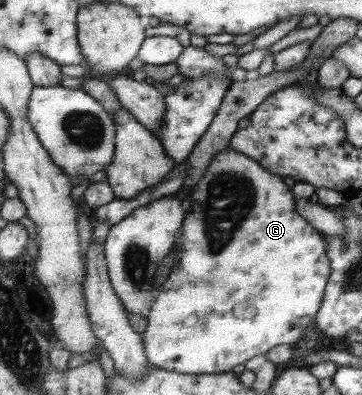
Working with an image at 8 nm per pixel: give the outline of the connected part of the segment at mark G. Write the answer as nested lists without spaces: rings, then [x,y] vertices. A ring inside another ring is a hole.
[[[229,147],[212,161],[193,192],[191,211],[184,219],[179,240],[173,249],[176,264],[172,274],[179,287],[161,287],[146,316],[148,323],[142,336],[150,363],[187,375],[229,373],[277,345],[298,345],[299,339],[304,337],[303,329],[311,323],[311,317],[321,305],[330,273],[330,260],[326,256],[323,235],[298,214],[296,201],[283,177],[267,171],[261,163],[244,153]],[[187,248],[211,253],[213,267],[207,279],[211,283],[193,283],[193,287],[183,287],[185,275],[176,269],[181,265]],[[239,305],[249,309],[253,307],[253,317],[237,317],[235,309]]]

